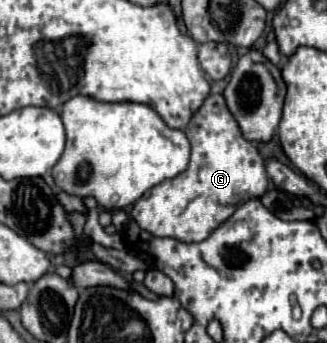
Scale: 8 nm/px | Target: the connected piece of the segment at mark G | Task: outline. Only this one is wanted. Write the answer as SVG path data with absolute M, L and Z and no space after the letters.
M222 94L208 96L202 106L196 110L196 114L190 118L188 126L184 128L190 144L192 144L192 156L188 170L180 176L166 180L152 190L148 190L132 208L132 218L138 222L138 226L154 236L170 236L180 242L202 242L210 236L210 232L222 224L226 218L232 216L232 212L252 198L262 198L262 194L268 188L268 174L262 166L262 156L256 150L256 144L246 140L240 132L238 122L230 114L226 100Z

